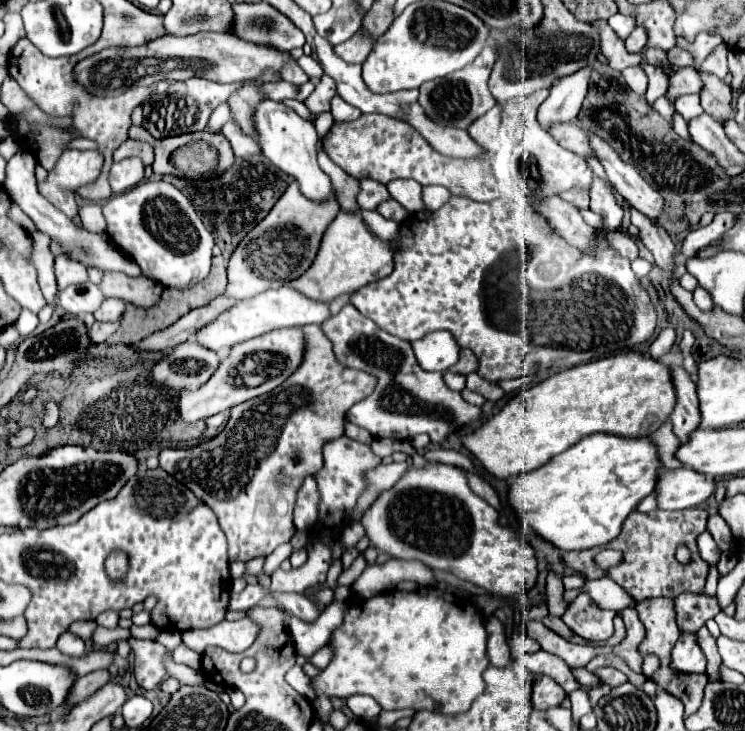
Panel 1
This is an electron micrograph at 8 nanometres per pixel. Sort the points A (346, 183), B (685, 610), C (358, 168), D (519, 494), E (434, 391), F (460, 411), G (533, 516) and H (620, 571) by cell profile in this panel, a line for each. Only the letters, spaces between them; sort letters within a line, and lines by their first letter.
A
B
C
D G
E F
H

